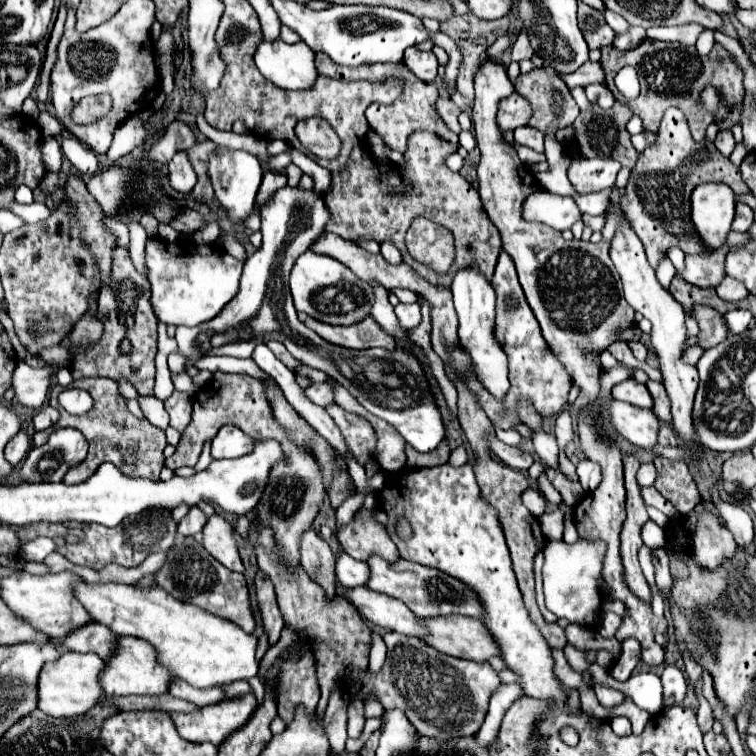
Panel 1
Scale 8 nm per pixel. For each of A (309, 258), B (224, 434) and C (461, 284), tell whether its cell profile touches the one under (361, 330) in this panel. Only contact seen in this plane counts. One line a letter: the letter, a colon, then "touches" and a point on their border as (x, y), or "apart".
A: touches (328, 322)
B: apart
C: apart

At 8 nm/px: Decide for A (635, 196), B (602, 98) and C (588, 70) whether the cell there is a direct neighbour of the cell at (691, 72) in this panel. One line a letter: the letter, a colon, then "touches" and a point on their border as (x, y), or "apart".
A: touches (686, 121)
B: touches (608, 88)
C: touches (603, 71)

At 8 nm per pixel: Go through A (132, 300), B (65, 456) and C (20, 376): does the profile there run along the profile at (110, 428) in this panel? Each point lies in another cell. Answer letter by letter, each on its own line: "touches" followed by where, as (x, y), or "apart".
A: touches (95, 377)
B: touches (85, 440)
C: touches (49, 391)

